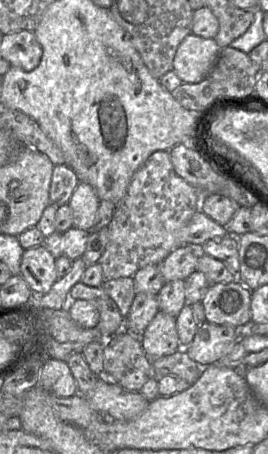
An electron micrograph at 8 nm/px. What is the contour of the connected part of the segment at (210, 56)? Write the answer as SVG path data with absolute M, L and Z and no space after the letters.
M190 33L177 48L172 70L183 83L199 83L215 66L220 50L213 38Z

